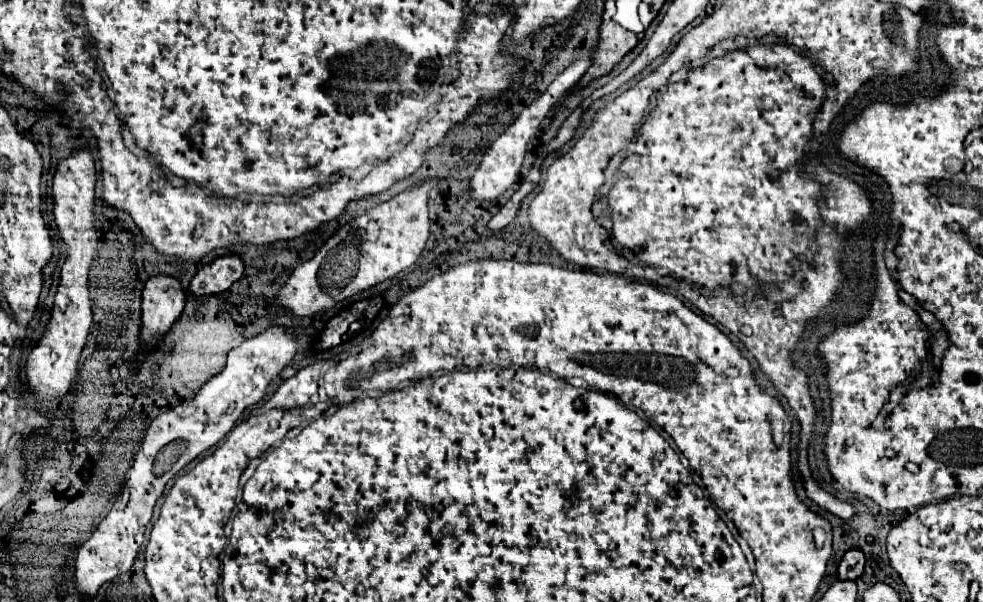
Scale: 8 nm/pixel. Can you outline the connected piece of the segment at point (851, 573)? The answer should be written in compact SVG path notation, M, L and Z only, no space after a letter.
M852 548L844 554L844 558L840 560L840 566L838 566L838 578L840 580L856 580L862 576L864 572L864 554L860 548Z

